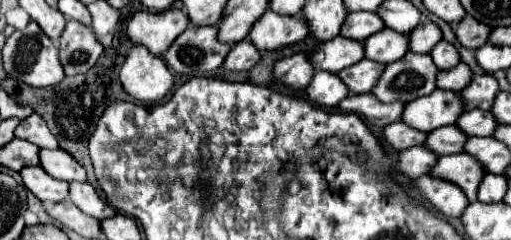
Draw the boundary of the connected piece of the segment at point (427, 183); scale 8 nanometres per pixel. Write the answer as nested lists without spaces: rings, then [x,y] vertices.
[[[431,174],[417,178],[413,186],[445,216],[461,216],[469,204],[465,192],[457,184],[435,178]]]

